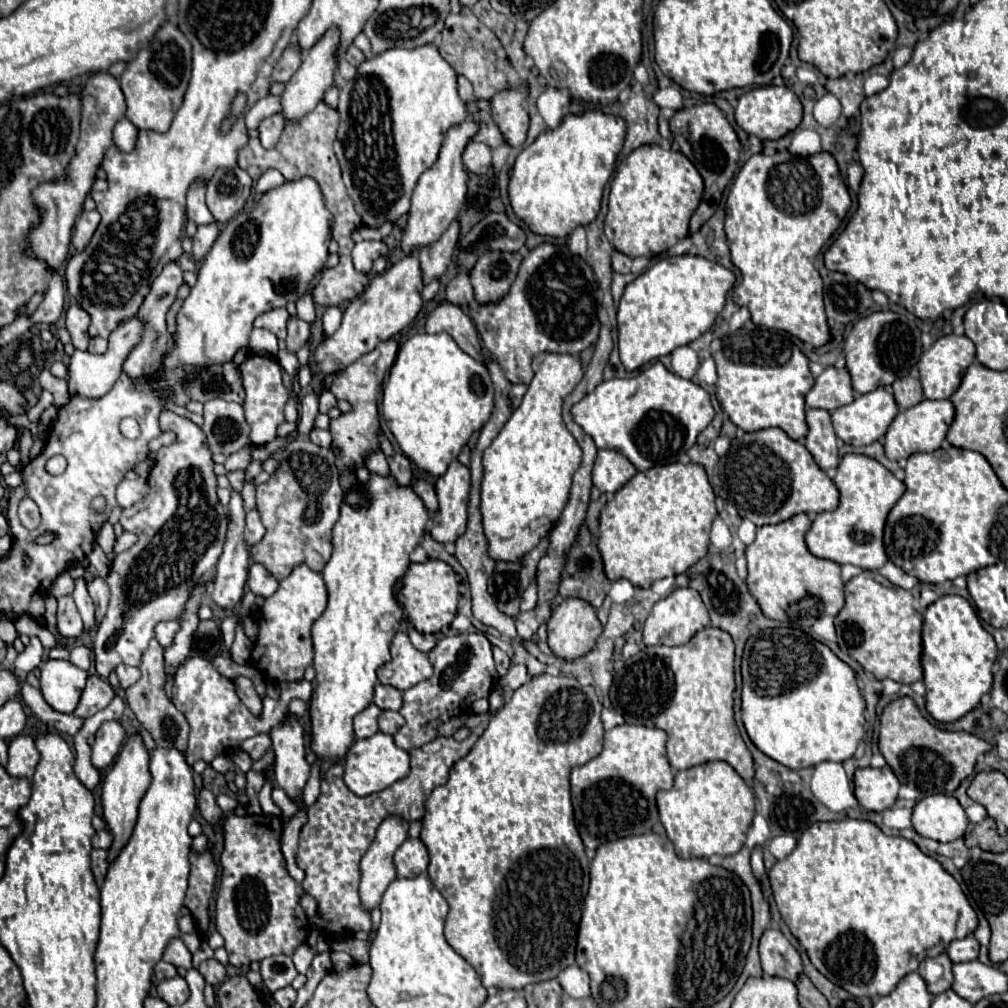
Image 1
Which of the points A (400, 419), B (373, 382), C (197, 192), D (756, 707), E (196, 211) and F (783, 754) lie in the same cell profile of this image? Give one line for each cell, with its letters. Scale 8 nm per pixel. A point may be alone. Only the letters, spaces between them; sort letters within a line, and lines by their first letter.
A
B
C E
D F

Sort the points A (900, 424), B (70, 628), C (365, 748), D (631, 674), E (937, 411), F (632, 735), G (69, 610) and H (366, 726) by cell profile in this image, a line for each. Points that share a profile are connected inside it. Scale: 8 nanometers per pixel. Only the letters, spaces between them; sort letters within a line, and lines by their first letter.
A E
B G
C
D
F
H

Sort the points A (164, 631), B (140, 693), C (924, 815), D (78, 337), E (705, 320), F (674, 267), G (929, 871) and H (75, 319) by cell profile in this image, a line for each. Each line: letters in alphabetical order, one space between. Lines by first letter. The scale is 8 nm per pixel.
A
B
C
D H
E F
G

